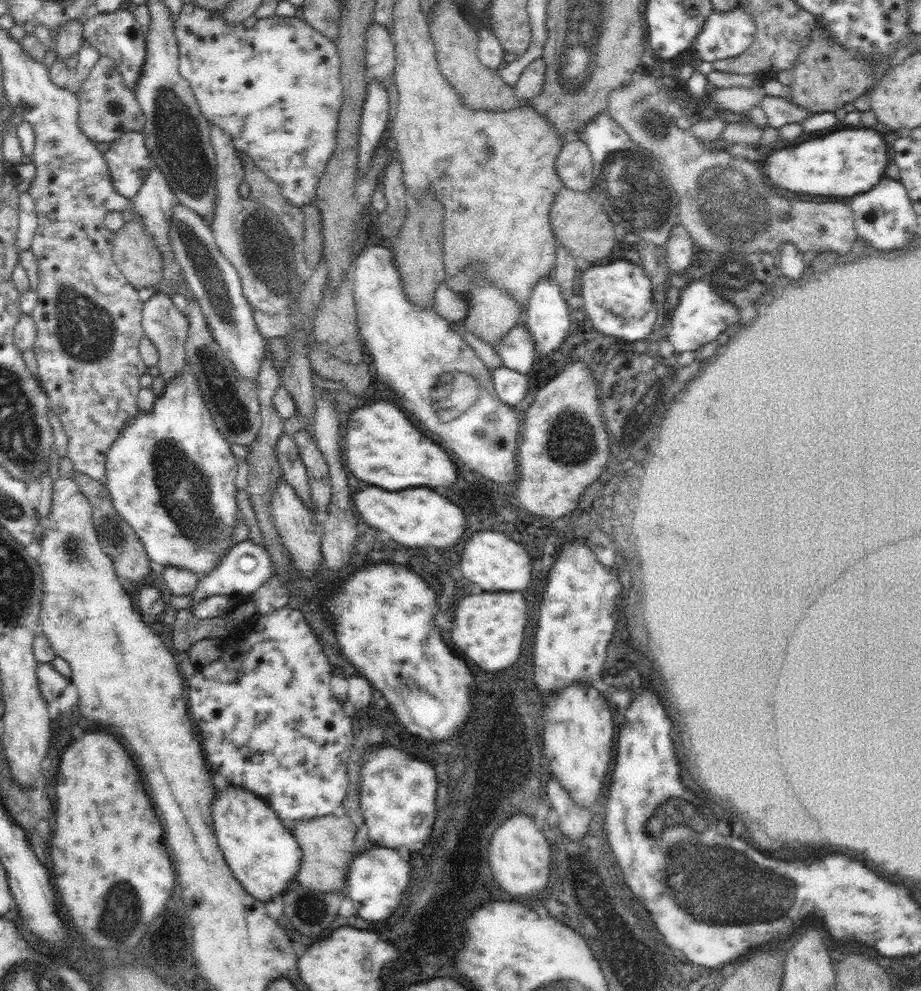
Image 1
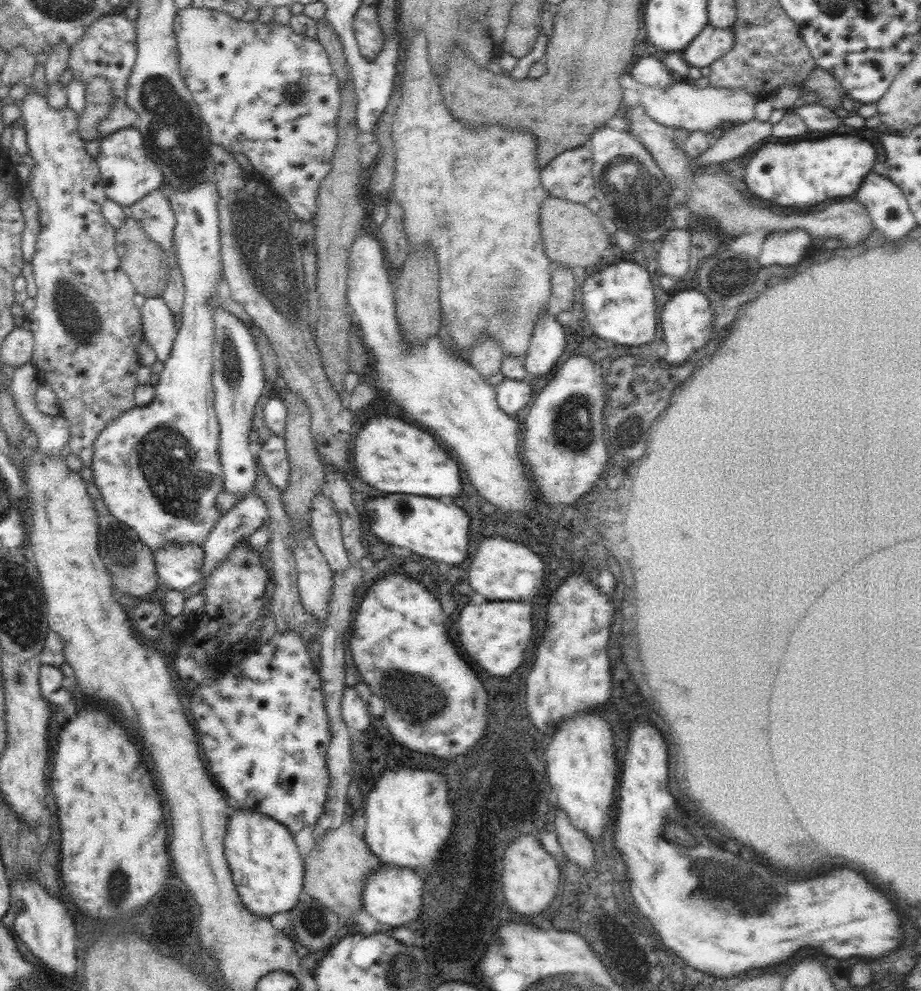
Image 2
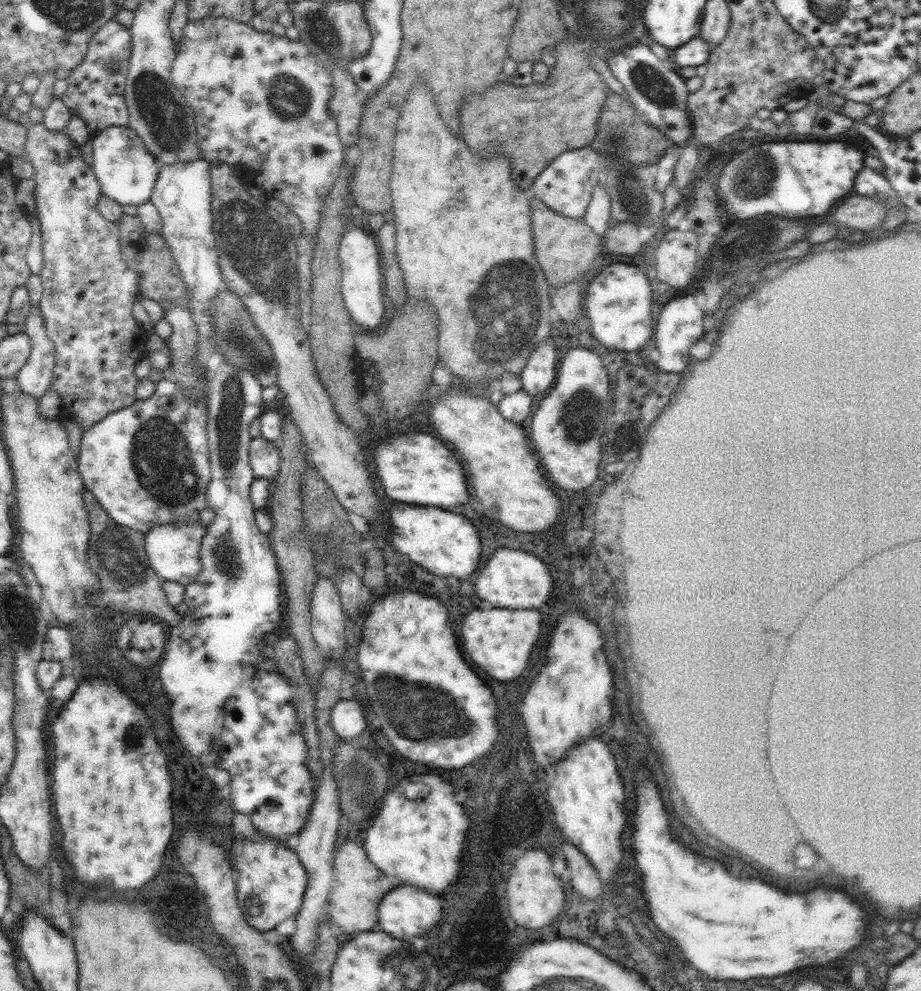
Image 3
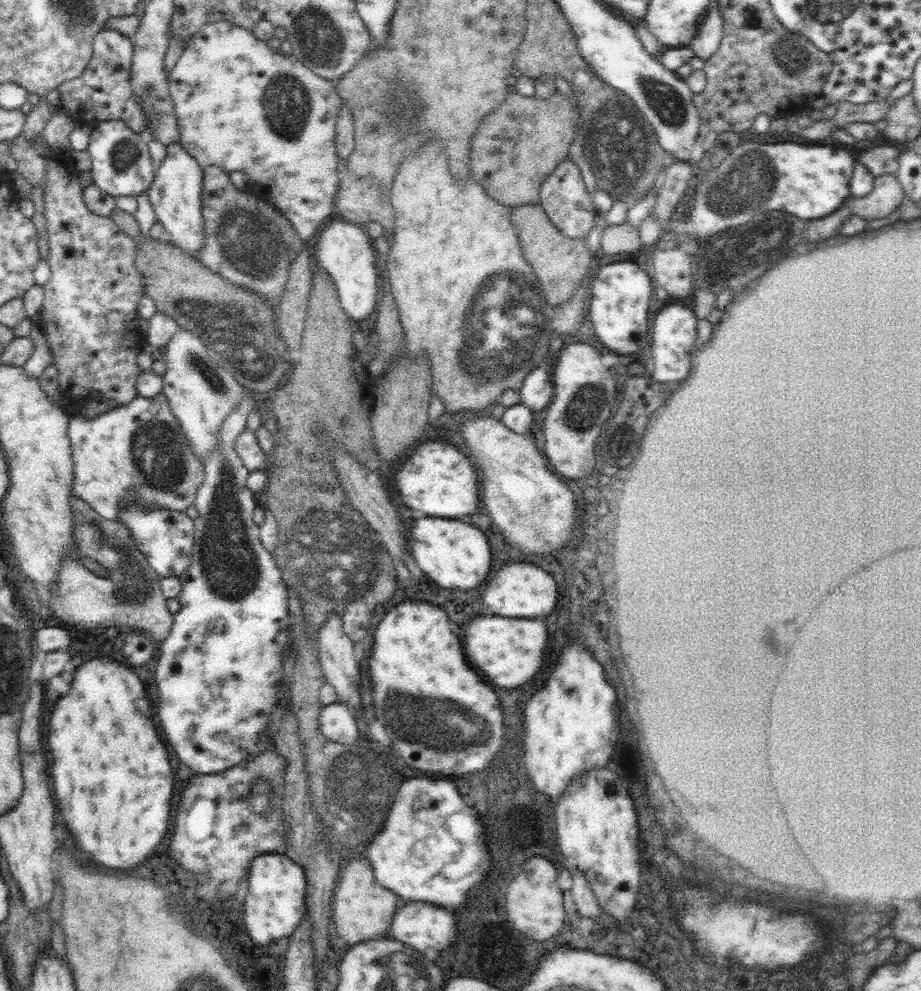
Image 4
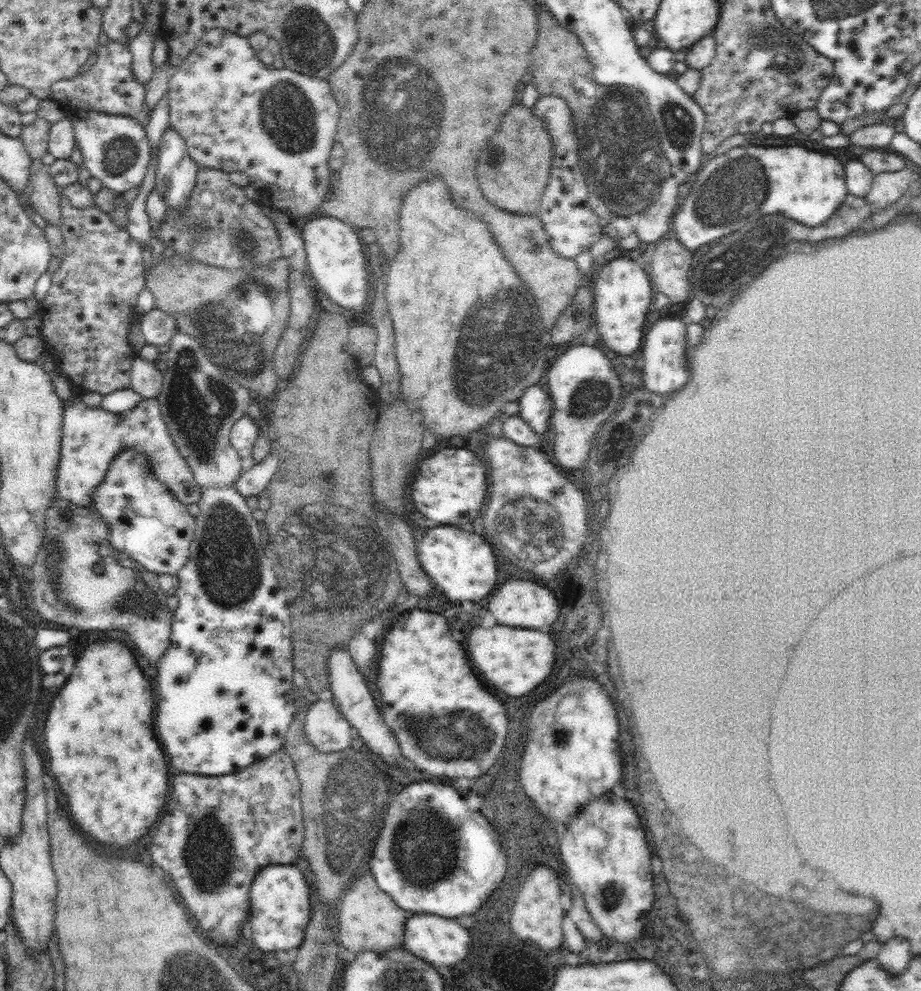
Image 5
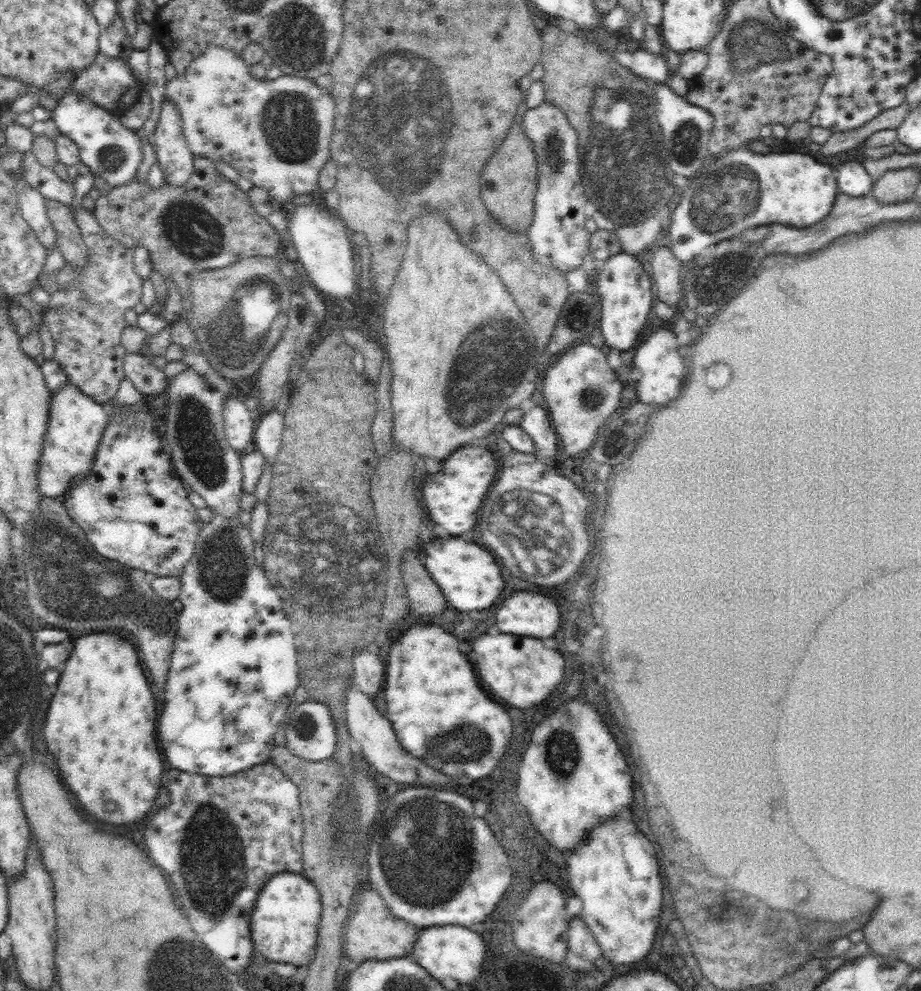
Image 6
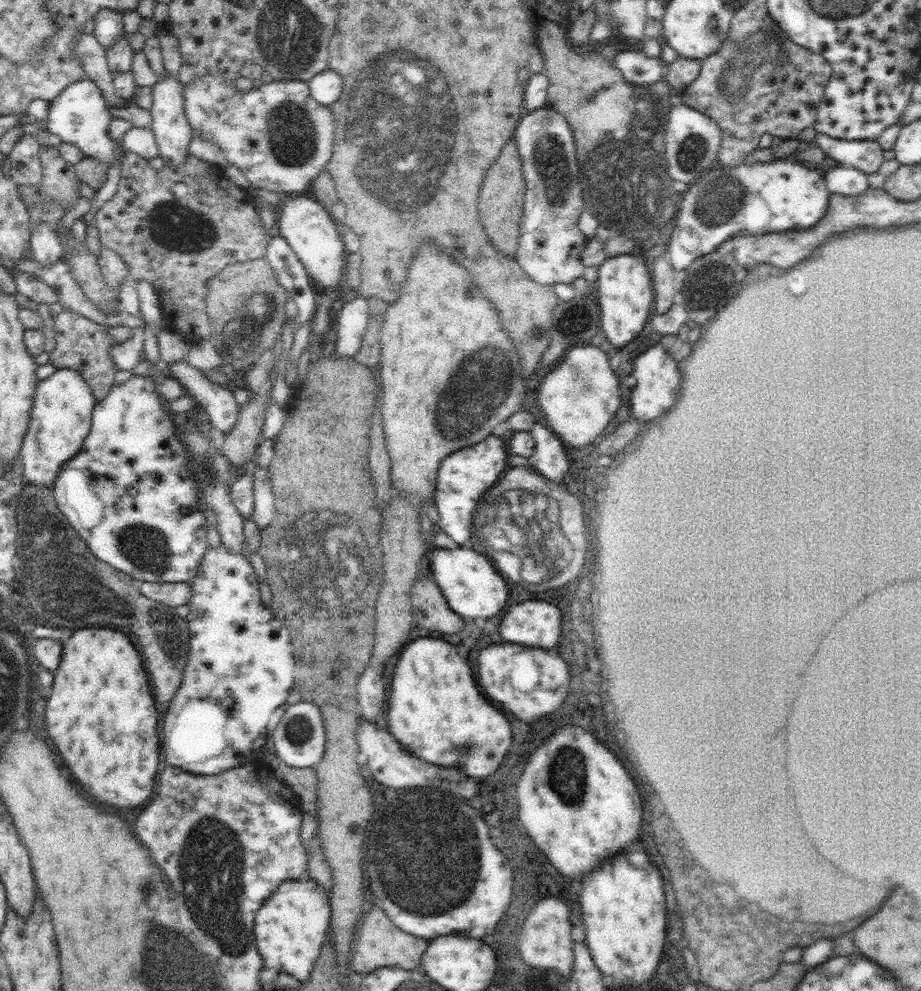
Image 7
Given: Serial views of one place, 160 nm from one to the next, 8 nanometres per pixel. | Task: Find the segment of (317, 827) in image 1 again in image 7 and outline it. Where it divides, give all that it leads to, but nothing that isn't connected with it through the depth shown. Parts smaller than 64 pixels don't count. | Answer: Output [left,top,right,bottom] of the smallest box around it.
[350,905,428,975]

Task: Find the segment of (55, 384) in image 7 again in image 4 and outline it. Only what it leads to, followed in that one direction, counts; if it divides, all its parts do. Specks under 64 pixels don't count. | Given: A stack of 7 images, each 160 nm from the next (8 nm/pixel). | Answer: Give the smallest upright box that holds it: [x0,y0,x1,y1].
[67,392,205,521]

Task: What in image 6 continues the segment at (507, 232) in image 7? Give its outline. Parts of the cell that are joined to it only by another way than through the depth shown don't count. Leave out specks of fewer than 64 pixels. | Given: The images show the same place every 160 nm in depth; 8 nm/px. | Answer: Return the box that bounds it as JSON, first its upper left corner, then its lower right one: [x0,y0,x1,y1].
[479,123,538,232]

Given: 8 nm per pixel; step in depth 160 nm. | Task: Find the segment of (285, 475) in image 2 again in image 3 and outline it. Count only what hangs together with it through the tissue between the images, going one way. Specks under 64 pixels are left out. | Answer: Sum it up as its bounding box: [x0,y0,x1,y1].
[249,437,280,480]

